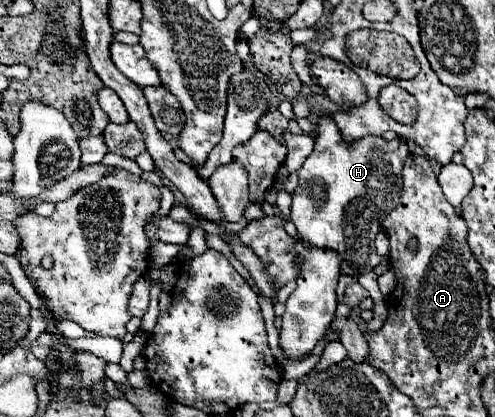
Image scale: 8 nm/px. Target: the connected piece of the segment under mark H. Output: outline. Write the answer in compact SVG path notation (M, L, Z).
M325 114L317 118L313 134L315 148L299 170L291 220L307 246L337 250L343 258L341 272L359 276L385 260L375 252L375 236L381 230L383 216L399 204L399 194L403 192L401 170L409 150L405 140L385 140L383 136L367 136L347 148L339 138L335 120Z

